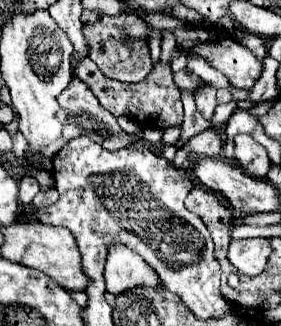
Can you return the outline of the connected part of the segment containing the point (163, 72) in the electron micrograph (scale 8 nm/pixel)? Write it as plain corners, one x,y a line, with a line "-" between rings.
85,58
77,60
75,64
75,74
91,88
91,92
97,96
103,108
107,108
113,116
129,116
133,120
139,120
139,124
153,126
153,128
167,128
167,126
179,126
183,122
183,104
181,104
181,94
173,82
173,72
169,64
159,62
151,74
137,82
137,84
127,84
119,82
113,78
107,78
99,66

